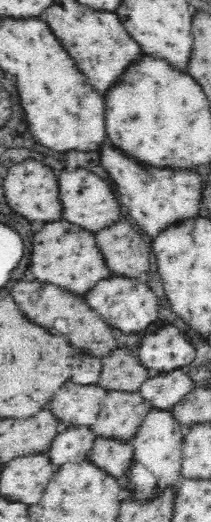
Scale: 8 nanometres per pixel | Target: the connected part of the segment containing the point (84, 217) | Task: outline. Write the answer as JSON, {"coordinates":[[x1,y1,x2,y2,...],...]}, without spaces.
{"coordinates":[[88,169,62,171,58,177,58,185,60,185,62,213,64,213,66,221,80,225,88,231,100,231,120,219,120,203,116,201,110,185,106,181,102,181,96,173,92,173]]}

